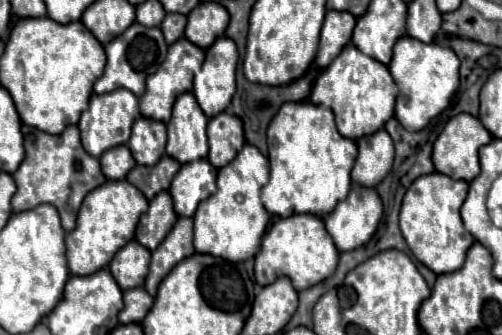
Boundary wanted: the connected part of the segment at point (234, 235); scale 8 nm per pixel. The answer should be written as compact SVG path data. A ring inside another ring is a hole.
M246 144L240 154L224 168L220 168L218 172L218 192L214 196L210 196L208 200L200 202L196 214L194 214L194 248L200 254L212 254L212 256L220 256L224 260L230 262L244 262L248 258L252 258L258 250L260 250L260 240L268 228L268 212L260 202L260 190L262 186L268 182L270 176L270 166L268 166L268 158L260 154L260 150L252 144Z

